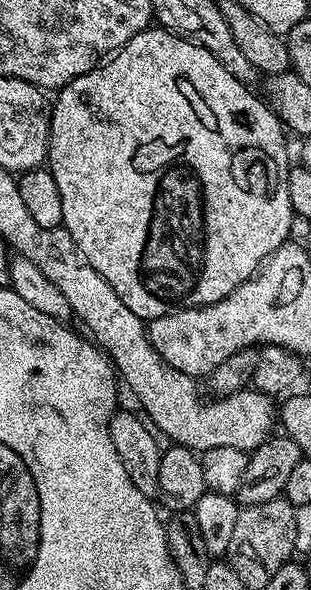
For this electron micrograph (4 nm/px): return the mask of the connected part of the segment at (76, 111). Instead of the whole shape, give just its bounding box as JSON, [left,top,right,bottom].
[46,28,294,320]

